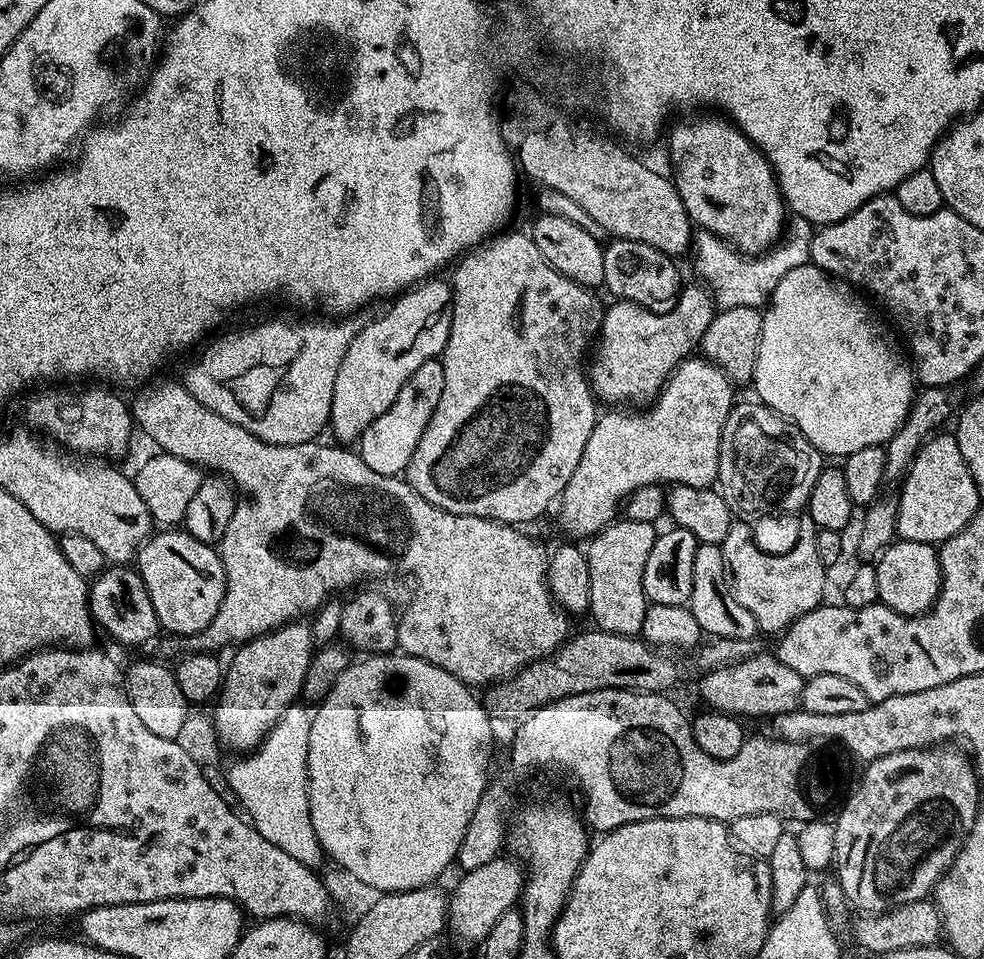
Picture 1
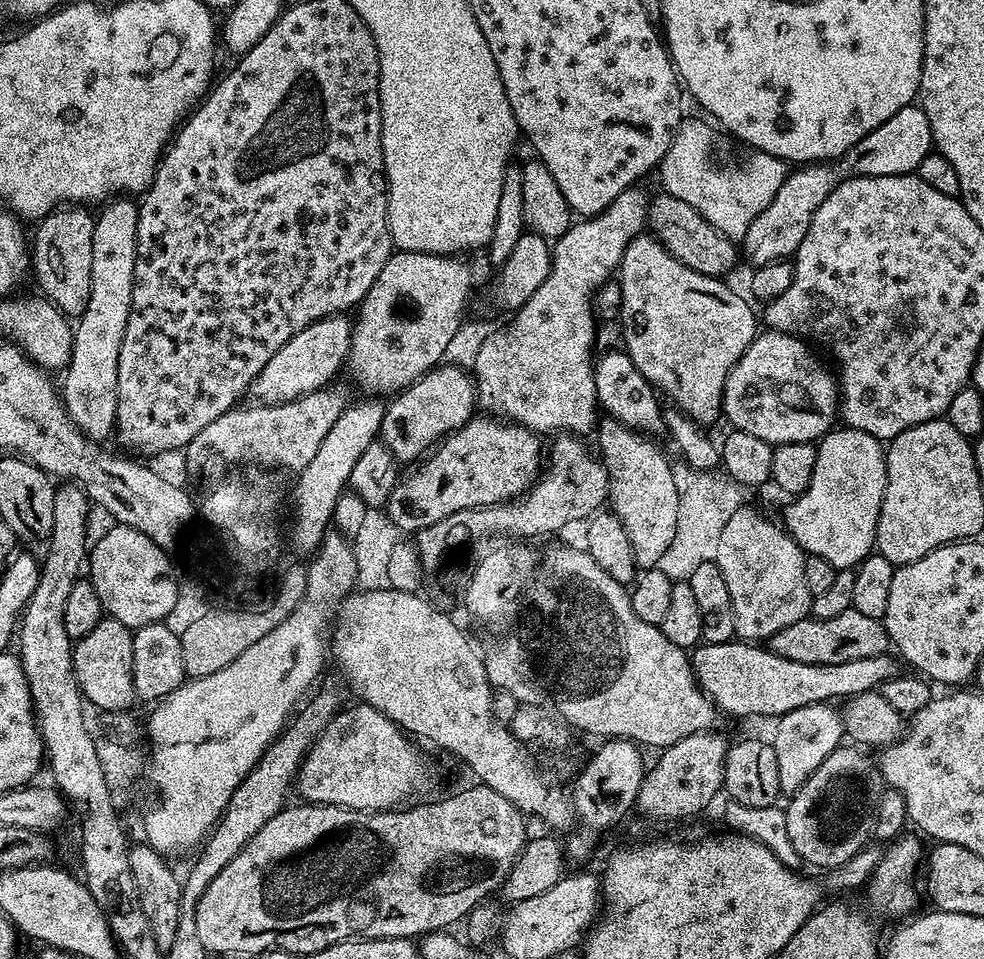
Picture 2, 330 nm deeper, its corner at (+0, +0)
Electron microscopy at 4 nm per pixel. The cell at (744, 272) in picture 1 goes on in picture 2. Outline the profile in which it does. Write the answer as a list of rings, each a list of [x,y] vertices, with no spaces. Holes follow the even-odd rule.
[[[688,115],[681,119],[670,148],[658,165],[660,180],[664,183],[662,188],[665,193],[695,208],[721,234],[740,242],[746,230],[750,230],[754,218],[774,202],[774,194],[778,194],[778,186],[782,186],[790,168],[777,156],[755,150],[749,151],[748,158],[734,166],[718,162],[715,156],[717,129],[707,119],[704,120]]]

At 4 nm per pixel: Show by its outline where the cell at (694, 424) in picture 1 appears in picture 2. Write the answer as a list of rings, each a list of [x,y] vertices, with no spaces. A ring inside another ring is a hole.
[[[641,234],[634,237],[630,242],[630,246],[626,246],[624,257],[618,269],[618,279],[620,281],[620,289],[622,290],[622,306],[620,307],[620,315],[618,324],[624,327],[624,344],[623,351],[627,352],[628,357],[634,362],[634,366],[638,366],[638,370],[643,376],[652,383],[652,387],[659,390],[665,397],[669,396],[671,403],[679,408],[681,412],[685,412],[689,418],[696,421],[701,426],[709,426],[722,416],[724,407],[724,383],[728,377],[728,371],[738,362],[738,358],[742,358],[744,351],[752,345],[753,340],[758,335],[758,316],[752,313],[752,308],[735,292],[732,288],[727,288],[723,283],[723,279],[715,276],[707,276],[692,270],[689,266],[683,264],[678,258],[674,258],[667,252],[663,244],[652,234]]]

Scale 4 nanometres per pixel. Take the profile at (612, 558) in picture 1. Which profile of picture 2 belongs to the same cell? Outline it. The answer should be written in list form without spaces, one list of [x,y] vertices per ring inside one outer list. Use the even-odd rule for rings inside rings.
[[[621,420],[599,421],[594,437],[600,443],[599,459],[608,472],[608,500],[611,511],[626,526],[630,546],[634,546],[637,569],[657,567],[659,559],[674,539],[678,521],[678,491],[672,475],[673,461],[645,433],[628,428]]]

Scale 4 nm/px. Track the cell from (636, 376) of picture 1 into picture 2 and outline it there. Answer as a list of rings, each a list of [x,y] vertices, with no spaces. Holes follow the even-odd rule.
[[[915,103],[907,104],[898,114],[886,118],[870,134],[866,134],[862,139],[835,162],[809,162],[795,170],[789,171],[788,177],[778,186],[778,194],[774,194],[774,202],[754,218],[750,230],[746,230],[742,241],[743,259],[748,259],[752,266],[769,264],[775,260],[788,260],[795,257],[798,246],[802,246],[802,238],[810,230],[810,218],[814,218],[814,210],[826,202],[826,194],[830,194],[839,186],[845,178],[849,176],[911,176],[915,173],[917,166],[926,158],[928,152],[933,151],[932,131],[930,121],[926,119],[926,114]]]

